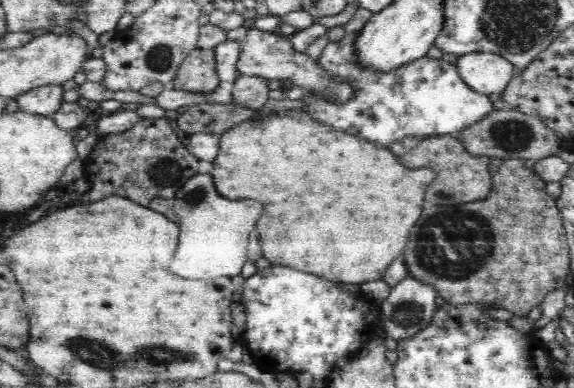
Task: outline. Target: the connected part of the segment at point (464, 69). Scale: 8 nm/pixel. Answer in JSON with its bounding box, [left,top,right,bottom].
[455,52,518,95]

